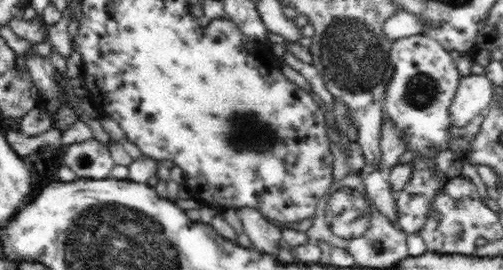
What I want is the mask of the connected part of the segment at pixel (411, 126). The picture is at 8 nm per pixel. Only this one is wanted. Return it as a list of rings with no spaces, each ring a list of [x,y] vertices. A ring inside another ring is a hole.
[[[419,34],[398,38],[391,45],[390,59],[395,74],[387,85],[383,99],[385,118],[391,118],[393,126],[402,131],[405,143],[413,152],[431,156],[431,148],[447,150],[449,132],[445,128],[451,126],[449,107],[461,80],[451,55],[438,39]]]

